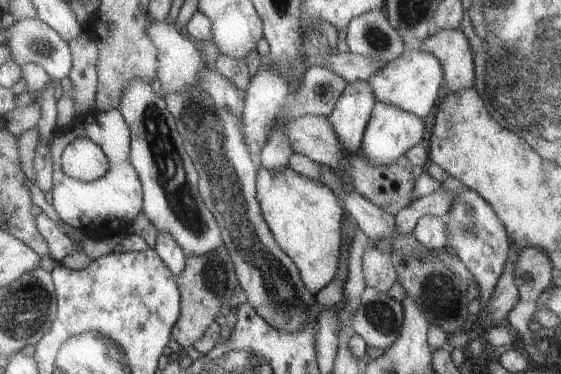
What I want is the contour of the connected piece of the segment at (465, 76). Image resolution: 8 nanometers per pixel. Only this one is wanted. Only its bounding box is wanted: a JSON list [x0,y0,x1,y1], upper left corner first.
[420,29,476,95]

